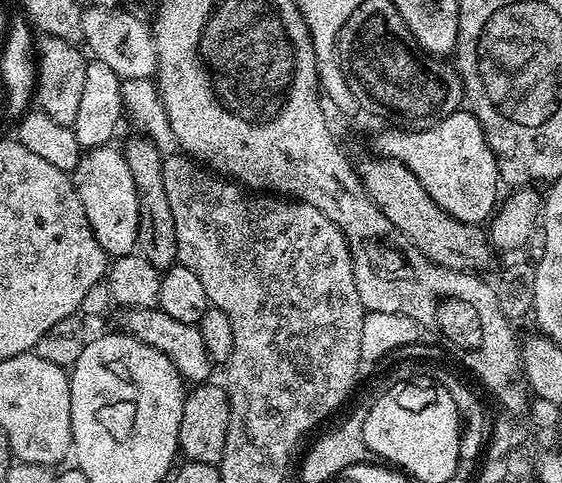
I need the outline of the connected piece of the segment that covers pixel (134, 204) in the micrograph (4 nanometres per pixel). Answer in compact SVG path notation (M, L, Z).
M108 144L84 150L73 171L73 181L77 196L81 196L81 208L85 208L85 216L89 216L93 236L97 236L97 244L101 244L108 256L117 259L136 253L139 197L133 184L133 172L129 172L122 149L114 150L113 147Z

